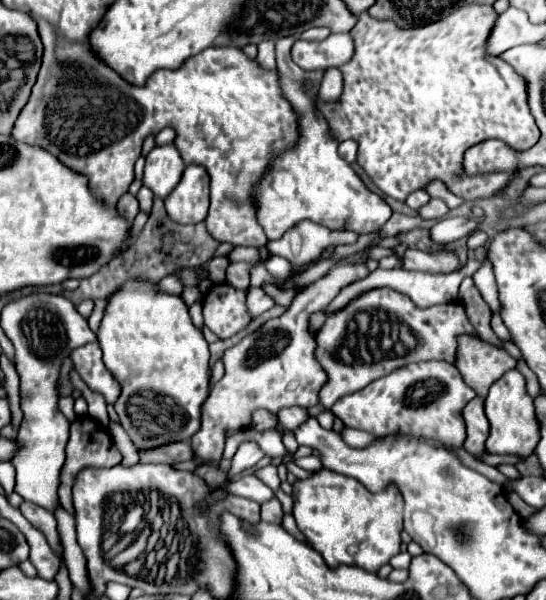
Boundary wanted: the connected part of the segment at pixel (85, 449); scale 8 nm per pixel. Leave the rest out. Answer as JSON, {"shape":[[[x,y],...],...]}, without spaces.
{"shape":[[[83,417],[83,419],[77,419],[73,425],[71,425],[71,437],[69,437],[69,443],[67,443],[67,459],[65,459],[65,465],[63,465],[63,471],[61,471],[61,485],[59,485],[59,501],[61,505],[73,513],[73,501],[71,501],[71,487],[73,487],[73,479],[75,475],[83,469],[83,467],[113,467],[121,463],[121,453],[117,451],[111,435],[91,417]]]}

